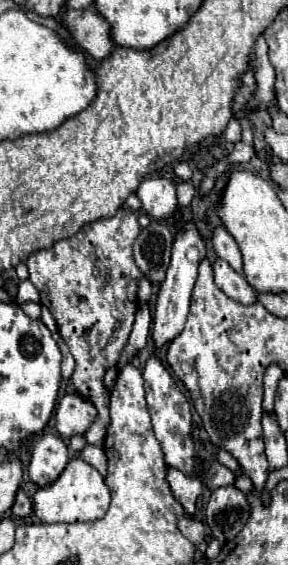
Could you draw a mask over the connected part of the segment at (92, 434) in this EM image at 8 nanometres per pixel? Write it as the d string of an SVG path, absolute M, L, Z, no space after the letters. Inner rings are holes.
M123 206L115 216L85 224L75 236L31 254L25 262L29 280L41 294L39 304L47 306L57 320L59 334L77 362L71 376L75 392L97 408L97 416L85 432L85 440L99 448L103 448L109 422L109 392L103 384L103 376L107 368L117 364L137 310L137 280L143 274L133 260L133 242L139 232L137 214L129 206Z

